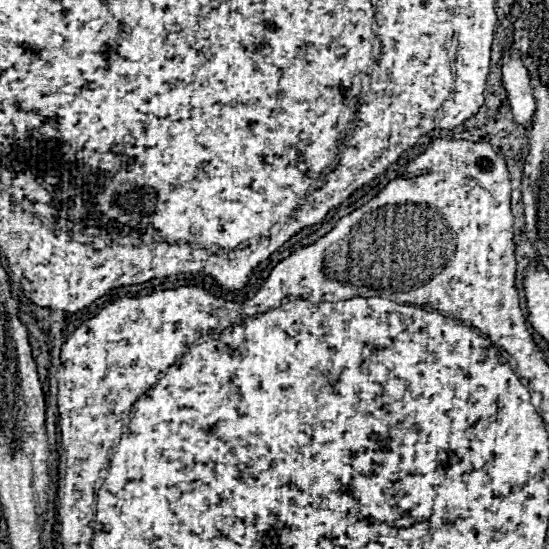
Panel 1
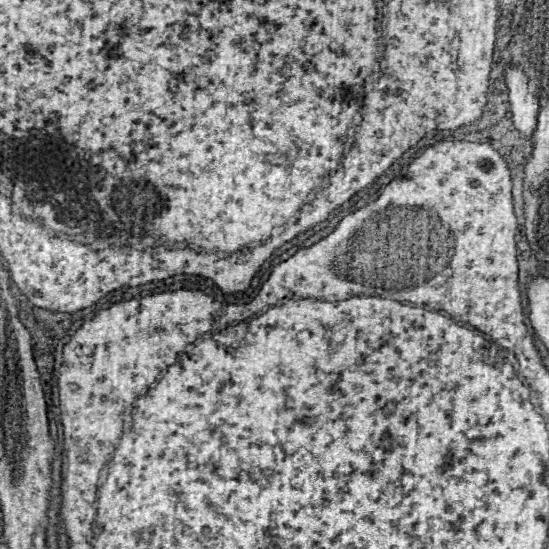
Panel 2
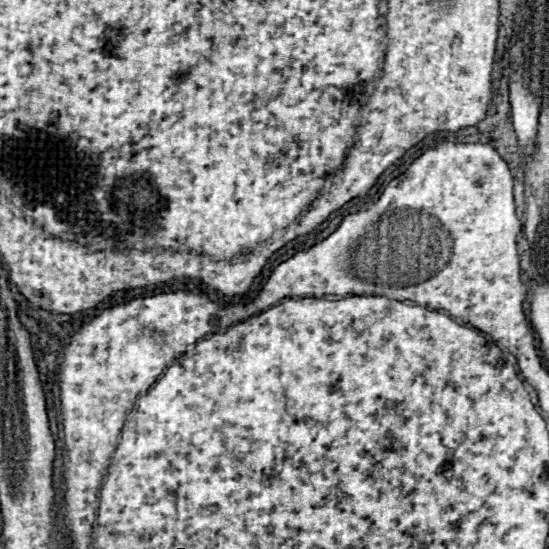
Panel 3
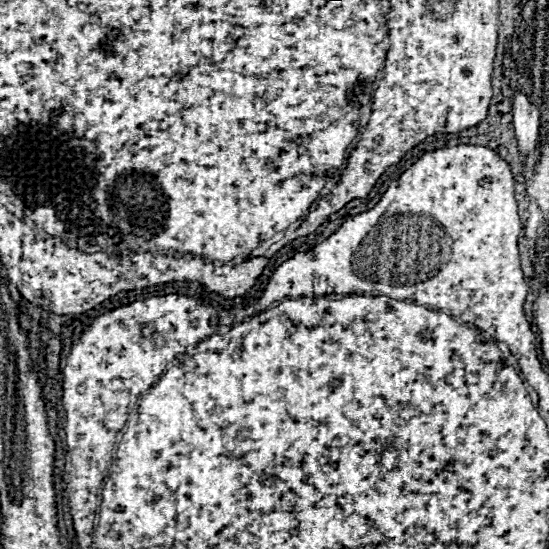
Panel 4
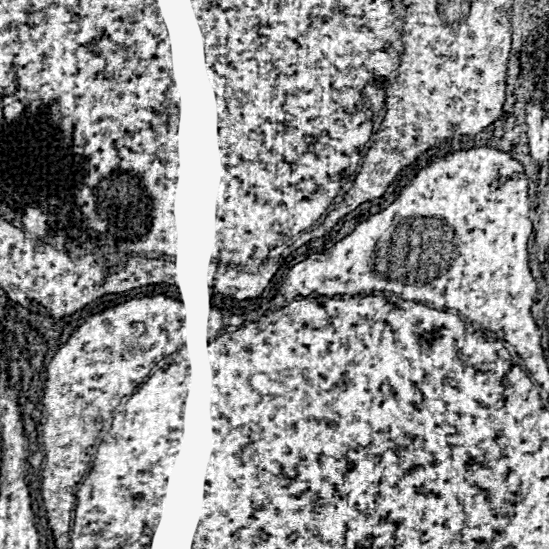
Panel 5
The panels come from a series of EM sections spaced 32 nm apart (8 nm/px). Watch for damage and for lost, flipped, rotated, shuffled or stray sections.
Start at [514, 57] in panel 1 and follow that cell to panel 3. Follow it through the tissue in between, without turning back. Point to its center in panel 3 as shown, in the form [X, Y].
[525, 110]

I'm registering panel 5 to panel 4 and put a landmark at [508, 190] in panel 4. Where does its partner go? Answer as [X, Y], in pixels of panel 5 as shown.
[520, 190]

